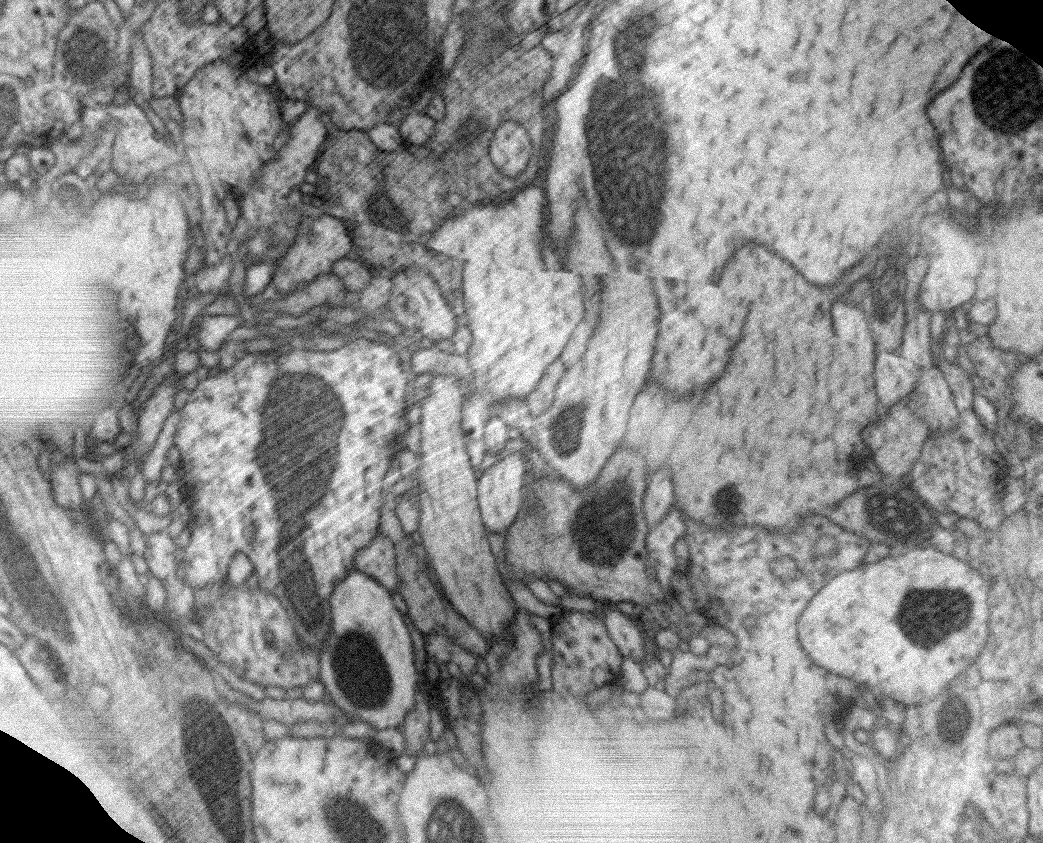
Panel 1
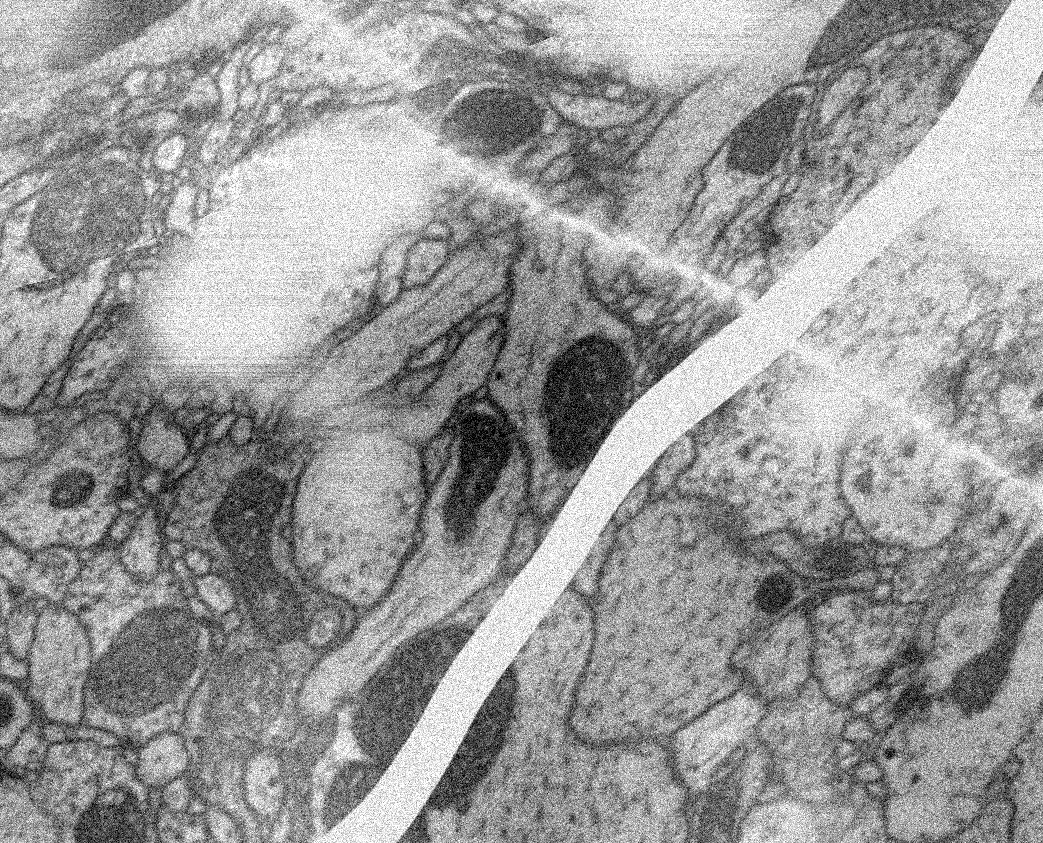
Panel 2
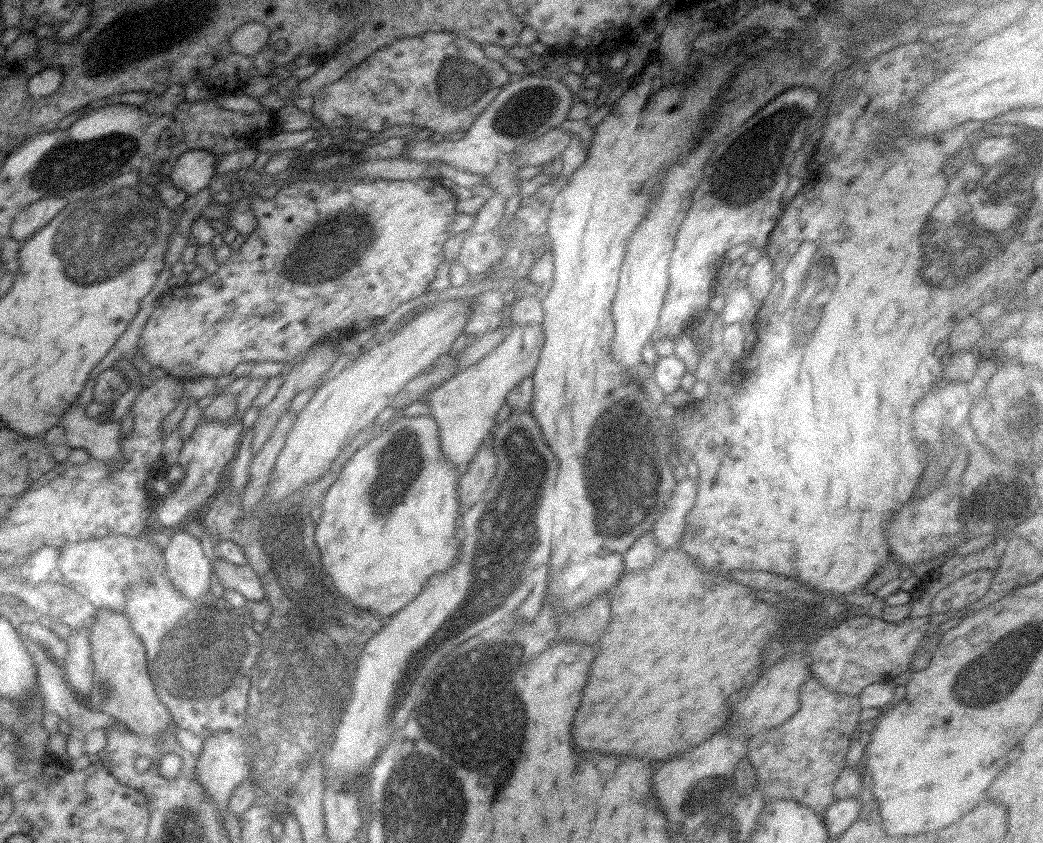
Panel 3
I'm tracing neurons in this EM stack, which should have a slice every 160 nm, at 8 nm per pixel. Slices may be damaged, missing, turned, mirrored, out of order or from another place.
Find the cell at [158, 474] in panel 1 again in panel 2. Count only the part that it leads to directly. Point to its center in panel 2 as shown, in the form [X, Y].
[227, 79]

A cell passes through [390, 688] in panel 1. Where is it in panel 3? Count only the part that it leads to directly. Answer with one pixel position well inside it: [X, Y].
[523, 111]

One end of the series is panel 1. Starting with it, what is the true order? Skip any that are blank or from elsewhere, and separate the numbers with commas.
1, 2, 3

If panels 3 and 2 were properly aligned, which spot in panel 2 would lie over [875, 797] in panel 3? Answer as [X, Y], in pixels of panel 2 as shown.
[874, 815]

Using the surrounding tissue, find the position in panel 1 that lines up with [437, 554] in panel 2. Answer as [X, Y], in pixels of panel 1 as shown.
[614, 295]

